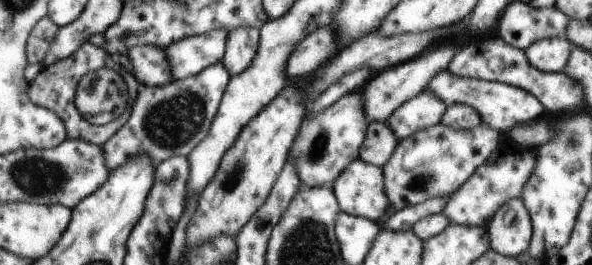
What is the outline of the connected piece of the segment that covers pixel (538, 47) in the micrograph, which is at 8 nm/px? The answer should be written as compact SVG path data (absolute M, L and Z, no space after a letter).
M555 36L536 41L525 51L528 62L542 72L563 72L573 45L565 37Z

